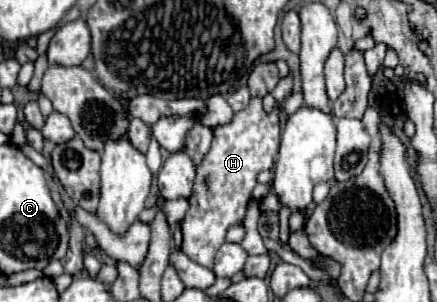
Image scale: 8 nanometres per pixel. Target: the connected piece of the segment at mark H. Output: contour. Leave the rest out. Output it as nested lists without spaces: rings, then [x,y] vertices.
[[[251,98],[247,110],[235,112],[231,124],[215,128],[215,140],[211,144],[211,150],[197,168],[197,178],[193,186],[195,194],[189,198],[191,208],[187,210],[187,216],[181,224],[181,250],[193,262],[199,262],[199,266],[213,268],[215,252],[225,242],[227,228],[233,224],[241,224],[245,218],[251,190],[257,184],[257,174],[261,170],[273,168],[279,150],[281,118],[283,110],[279,114],[279,106],[275,106],[275,110],[267,114],[263,110],[261,98]]]

